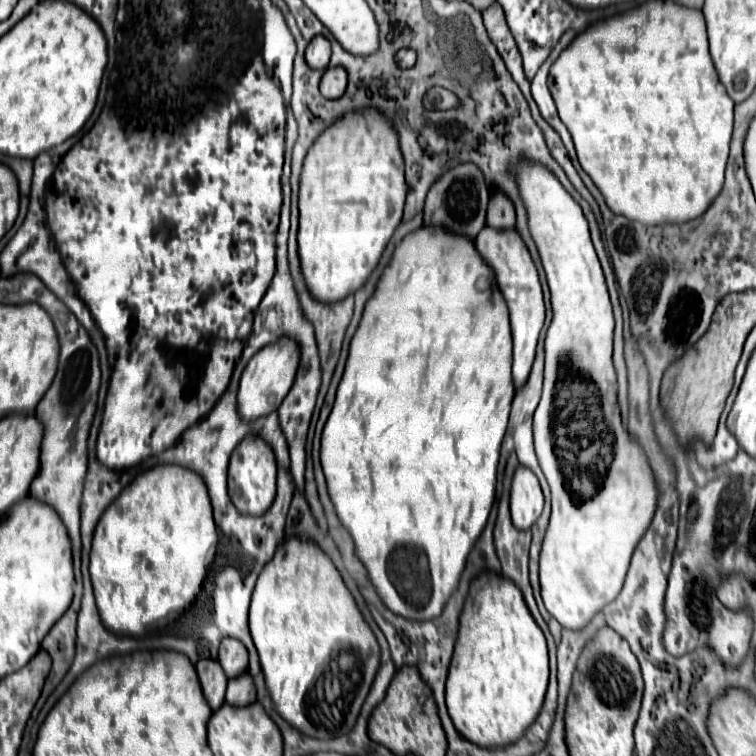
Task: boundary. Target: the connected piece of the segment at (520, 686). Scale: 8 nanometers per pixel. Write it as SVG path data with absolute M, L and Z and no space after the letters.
M481 572L469 586L447 678L447 710L459 734L479 746L507 746L537 718L549 680L547 642L509 578Z

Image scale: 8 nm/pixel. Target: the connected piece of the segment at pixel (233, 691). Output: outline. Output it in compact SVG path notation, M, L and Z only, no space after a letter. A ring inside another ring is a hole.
M245 670L237 678L231 678L229 680L225 702L233 704L233 706L247 706L247 704L253 704L255 702L255 696L257 696L255 682L253 682L251 674Z

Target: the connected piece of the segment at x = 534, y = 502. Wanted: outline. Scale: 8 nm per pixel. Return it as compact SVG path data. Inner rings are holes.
M517 466L511 484L511 518L519 530L529 530L543 510L543 492L527 466Z

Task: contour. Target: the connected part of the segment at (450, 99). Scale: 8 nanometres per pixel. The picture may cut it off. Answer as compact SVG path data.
M429 88L423 96L423 106L425 110L449 110L453 106L457 106L457 96L453 96L449 90L445 88Z

